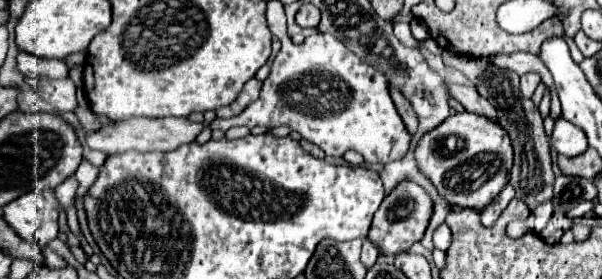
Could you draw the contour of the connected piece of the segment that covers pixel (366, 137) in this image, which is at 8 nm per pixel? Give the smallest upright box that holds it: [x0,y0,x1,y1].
[208,32,410,164]

